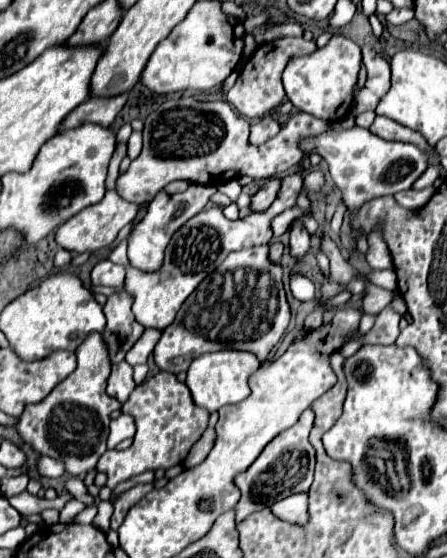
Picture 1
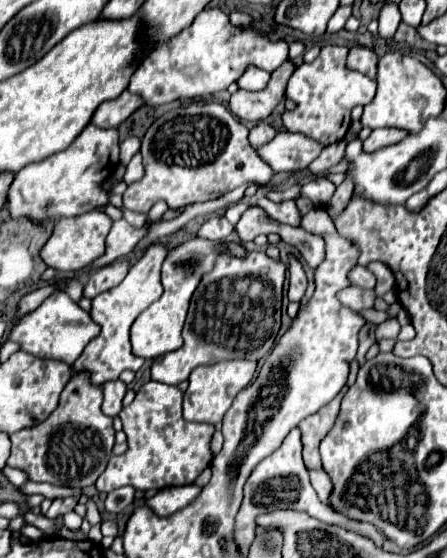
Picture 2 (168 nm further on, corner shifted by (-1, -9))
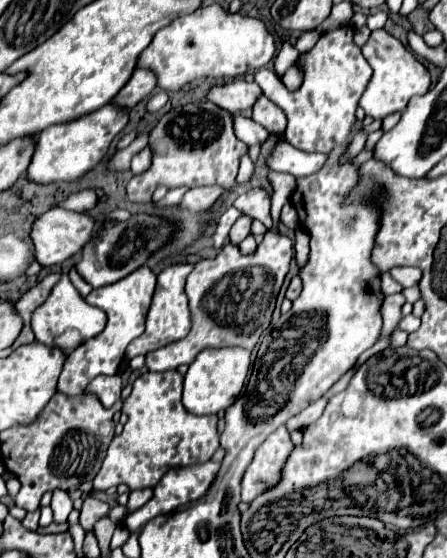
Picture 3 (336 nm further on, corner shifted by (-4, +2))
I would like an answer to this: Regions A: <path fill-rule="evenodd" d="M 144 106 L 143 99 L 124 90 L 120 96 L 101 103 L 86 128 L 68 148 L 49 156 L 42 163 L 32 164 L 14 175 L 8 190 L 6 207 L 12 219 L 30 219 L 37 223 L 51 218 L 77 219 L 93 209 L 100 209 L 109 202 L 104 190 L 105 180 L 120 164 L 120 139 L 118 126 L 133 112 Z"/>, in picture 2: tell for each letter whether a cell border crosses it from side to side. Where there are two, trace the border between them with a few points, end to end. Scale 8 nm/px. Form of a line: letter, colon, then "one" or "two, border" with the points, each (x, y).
A: two, border (90, 123), (99, 127), (115, 127), (117, 129)

